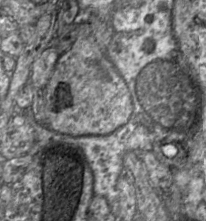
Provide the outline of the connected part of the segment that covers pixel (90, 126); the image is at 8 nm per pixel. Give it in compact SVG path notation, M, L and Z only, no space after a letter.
M86 21L71 48L59 56L44 96L46 125L71 136L110 134L123 126L133 112L125 80L97 44Z

